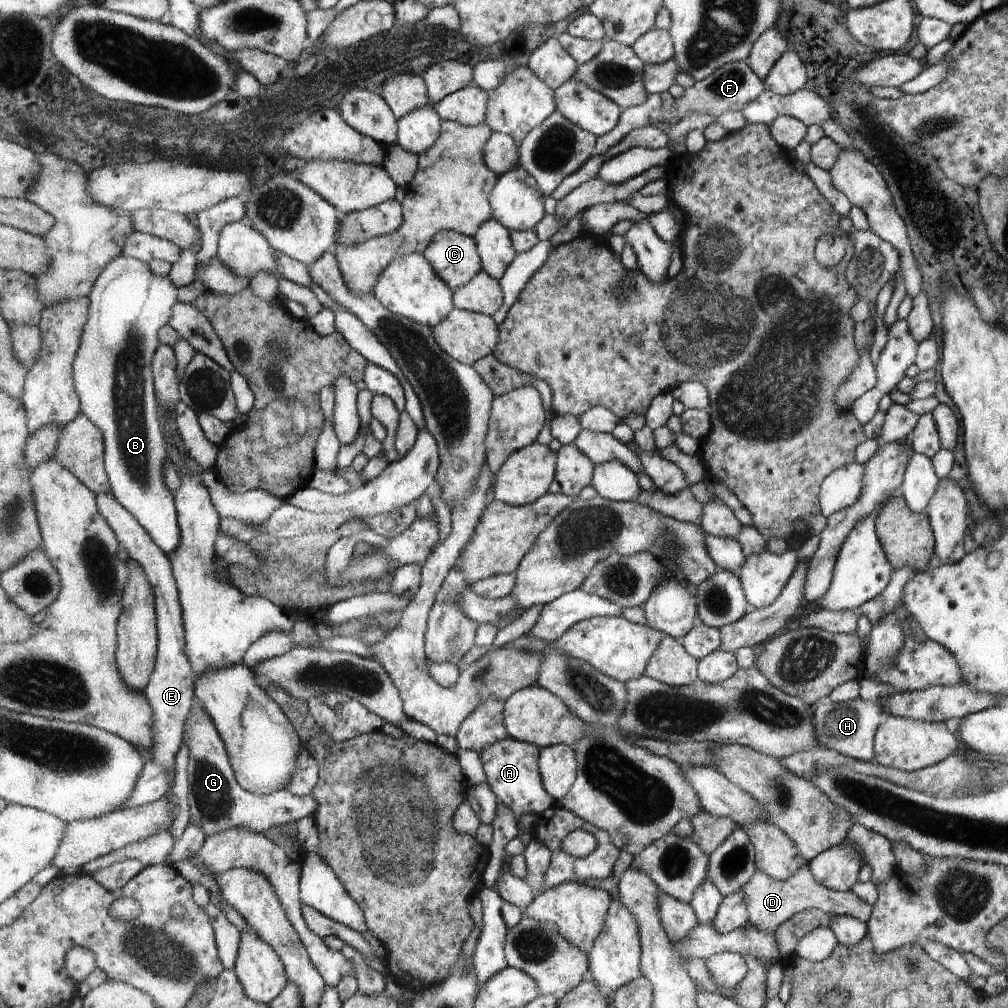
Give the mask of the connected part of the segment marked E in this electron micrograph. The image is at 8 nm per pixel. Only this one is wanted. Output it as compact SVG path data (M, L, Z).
M112 492L99 494L96 499L99 511L118 536L119 543L128 551L132 560L136 560L143 568L154 595L158 619L158 658L155 673L146 687L144 696L151 706L154 721L152 724L152 758L157 765L171 771L178 765L178 753L184 744L187 718L196 698L194 671L186 656L186 626L183 626L183 608L179 602L177 580L173 576L169 555L157 546L135 516L112 496Z

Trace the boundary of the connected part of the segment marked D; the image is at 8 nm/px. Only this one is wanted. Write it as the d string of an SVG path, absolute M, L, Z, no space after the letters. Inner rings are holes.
M808 864L799 866L785 881L774 880L755 869L737 892L742 895L743 903L746 903L746 914L749 916L747 924L758 932L771 935L783 922L804 909L816 909L825 915L846 915L865 924L872 910L869 904L860 900L852 891L830 890L818 884L813 879Z

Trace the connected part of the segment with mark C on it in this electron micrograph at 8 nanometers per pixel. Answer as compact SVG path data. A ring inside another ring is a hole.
M456 231L439 232L423 254L453 292L469 285L483 271L476 238Z

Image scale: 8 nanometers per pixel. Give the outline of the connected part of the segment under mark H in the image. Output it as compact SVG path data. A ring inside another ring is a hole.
M856 697L851 701L824 703L812 707L812 726L816 740L827 750L850 757L855 761L869 763L873 759L873 738L875 730L888 718L877 701L863 701Z

